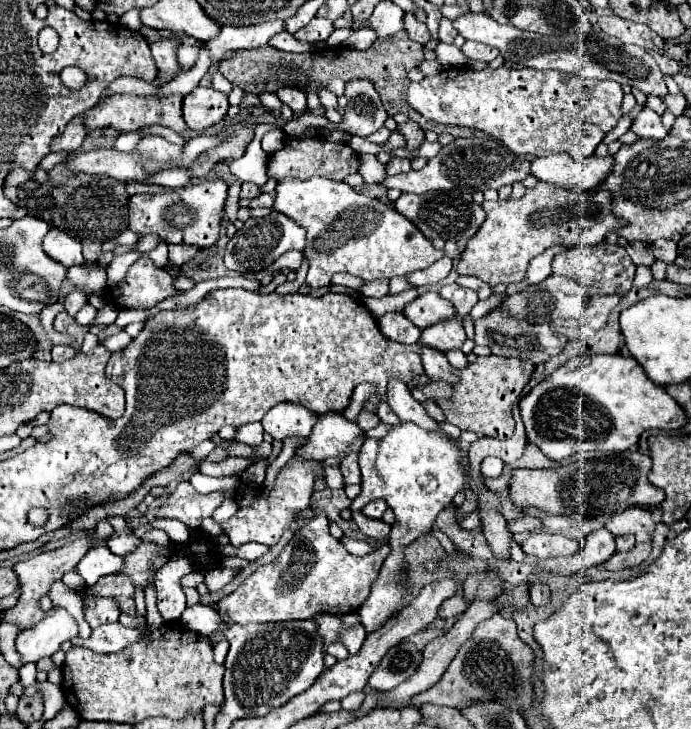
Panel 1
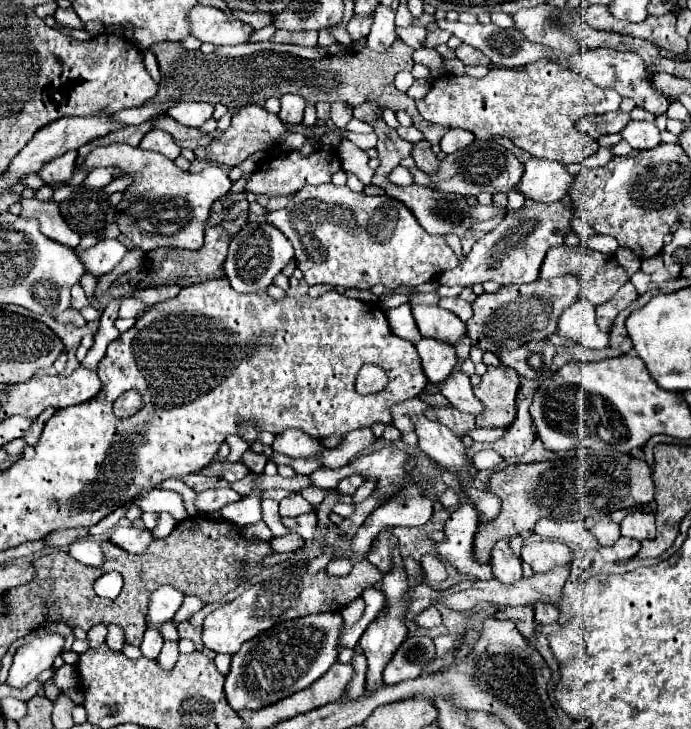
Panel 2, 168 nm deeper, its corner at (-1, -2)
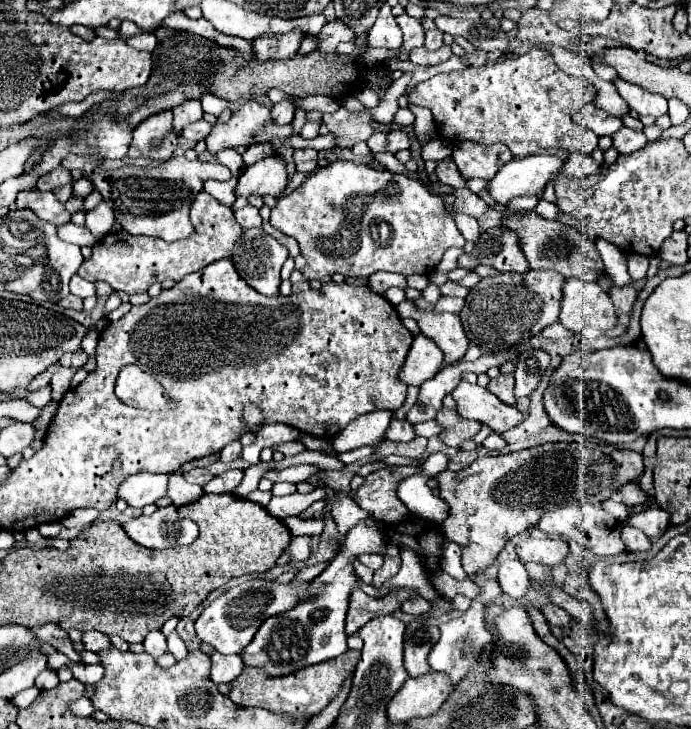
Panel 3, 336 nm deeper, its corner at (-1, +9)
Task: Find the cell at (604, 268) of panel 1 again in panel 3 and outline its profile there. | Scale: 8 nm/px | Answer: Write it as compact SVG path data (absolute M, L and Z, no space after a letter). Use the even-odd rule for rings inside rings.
M505 213L501 217L501 223L517 233L519 245L523 247L523 253L527 257L527 263L531 269L553 269L561 273L563 277L577 277L583 281L595 281L603 273L603 261L599 257L599 251L595 245L583 237L583 233L575 227L563 225L559 221L549 221L539 217L537 213Z

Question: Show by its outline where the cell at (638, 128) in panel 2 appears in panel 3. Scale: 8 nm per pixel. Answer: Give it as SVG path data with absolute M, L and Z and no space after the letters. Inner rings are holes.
M621 127L611 139L613 139L613 149L619 155L635 153L635 151L639 151L647 145L647 137L645 137L643 131L633 131L633 129L627 129L627 127Z

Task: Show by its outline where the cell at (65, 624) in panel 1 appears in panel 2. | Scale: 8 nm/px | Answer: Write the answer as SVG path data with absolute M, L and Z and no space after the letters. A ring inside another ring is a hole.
M57 632L43 634L31 642L25 642L21 648L17 648L13 656L7 684L19 690L25 688L43 670L53 668L53 660L57 658L57 654L61 654L63 646L65 646L65 636Z

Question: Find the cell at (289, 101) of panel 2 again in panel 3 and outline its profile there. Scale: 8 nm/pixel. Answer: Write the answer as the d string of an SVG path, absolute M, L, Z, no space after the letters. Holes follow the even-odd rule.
M281 101L281 103L275 103L271 107L271 119L273 119L275 125L291 123L293 121L293 113L295 113L295 107L289 101Z

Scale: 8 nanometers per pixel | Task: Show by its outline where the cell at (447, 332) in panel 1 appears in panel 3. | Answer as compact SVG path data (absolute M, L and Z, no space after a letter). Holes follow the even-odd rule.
M417 335L399 371L399 379L405 385L419 387L423 381L431 379L441 367L443 367L443 353L439 351L439 347L427 337Z

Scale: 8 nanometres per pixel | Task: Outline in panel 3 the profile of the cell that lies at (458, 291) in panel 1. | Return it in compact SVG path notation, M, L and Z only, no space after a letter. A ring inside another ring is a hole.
M441 297L437 303L435 303L435 307L433 307L433 311L435 313L459 313L461 309L463 309L463 305L465 305L465 301L463 299L459 299L459 297Z

